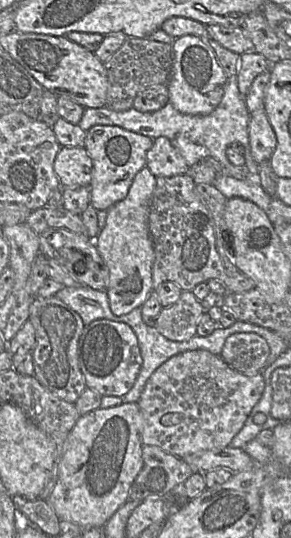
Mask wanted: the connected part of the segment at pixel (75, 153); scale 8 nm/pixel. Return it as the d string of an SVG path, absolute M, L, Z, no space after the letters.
M61 147L53 167L62 189L91 183L92 160L83 147Z

